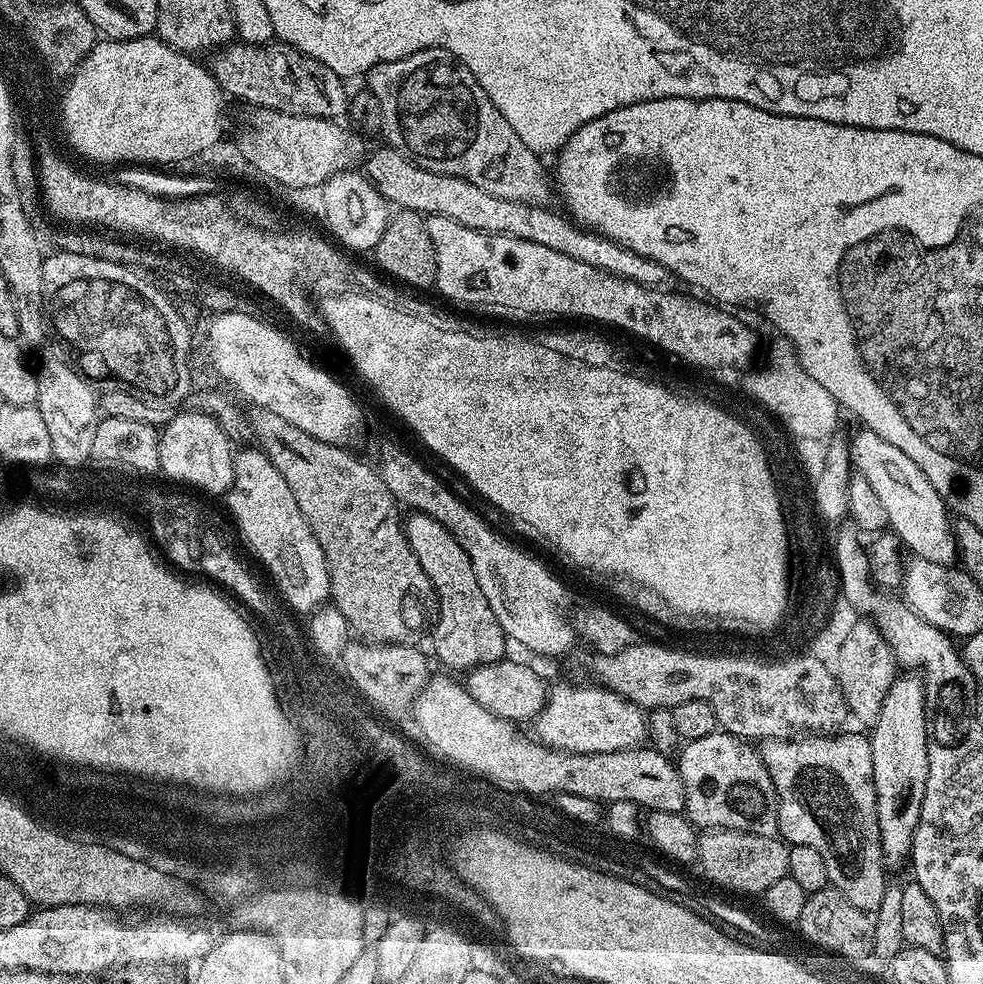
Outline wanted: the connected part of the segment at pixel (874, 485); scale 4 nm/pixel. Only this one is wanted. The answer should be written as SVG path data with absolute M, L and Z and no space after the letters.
M867 430L859 431L847 445L851 467L857 473L860 471L859 479L878 494L878 502L882 502L882 510L886 510L887 527L907 551L909 548L913 557L951 565L958 556L954 524L951 519L948 521L950 509L938 490L930 486L930 480L922 474L914 458L906 458L898 446L890 446L886 438L878 438Z

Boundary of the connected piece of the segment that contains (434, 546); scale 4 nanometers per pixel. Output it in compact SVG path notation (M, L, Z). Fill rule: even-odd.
M412 512L409 517L403 521L408 545L418 558L418 566L422 566L436 590L438 611L435 613L436 629L432 632L433 654L446 667L463 670L505 659L506 637L502 626L498 626L498 618L494 618L494 610L490 610L490 602L486 602L486 594L482 594L478 586L470 554L458 546L458 538L454 538L454 534L450 534L450 530L433 516L426 512Z

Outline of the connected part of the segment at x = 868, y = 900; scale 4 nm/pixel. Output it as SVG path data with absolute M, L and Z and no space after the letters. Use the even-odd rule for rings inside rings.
M847 732L765 740L759 745L758 753L772 780L772 789L776 792L776 827L779 835L789 845L810 846L810 850L814 850L822 858L828 883L838 895L850 902L850 906L874 914L882 905L886 866L880 855L880 831L876 818L876 795L872 785L870 746L867 735Z

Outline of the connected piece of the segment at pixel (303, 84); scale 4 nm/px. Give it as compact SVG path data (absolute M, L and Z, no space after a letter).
M233 42L215 49L211 56L210 71L220 88L229 97L237 96L238 99L245 100L248 106L269 108L275 112L285 112L291 116L313 116L323 120L336 120L344 111L349 111L350 95L348 96L347 90L344 89L345 81L342 77L334 74L334 70L330 70L330 66L322 66L322 62L304 56L298 49L291 48L286 43L246 44Z

